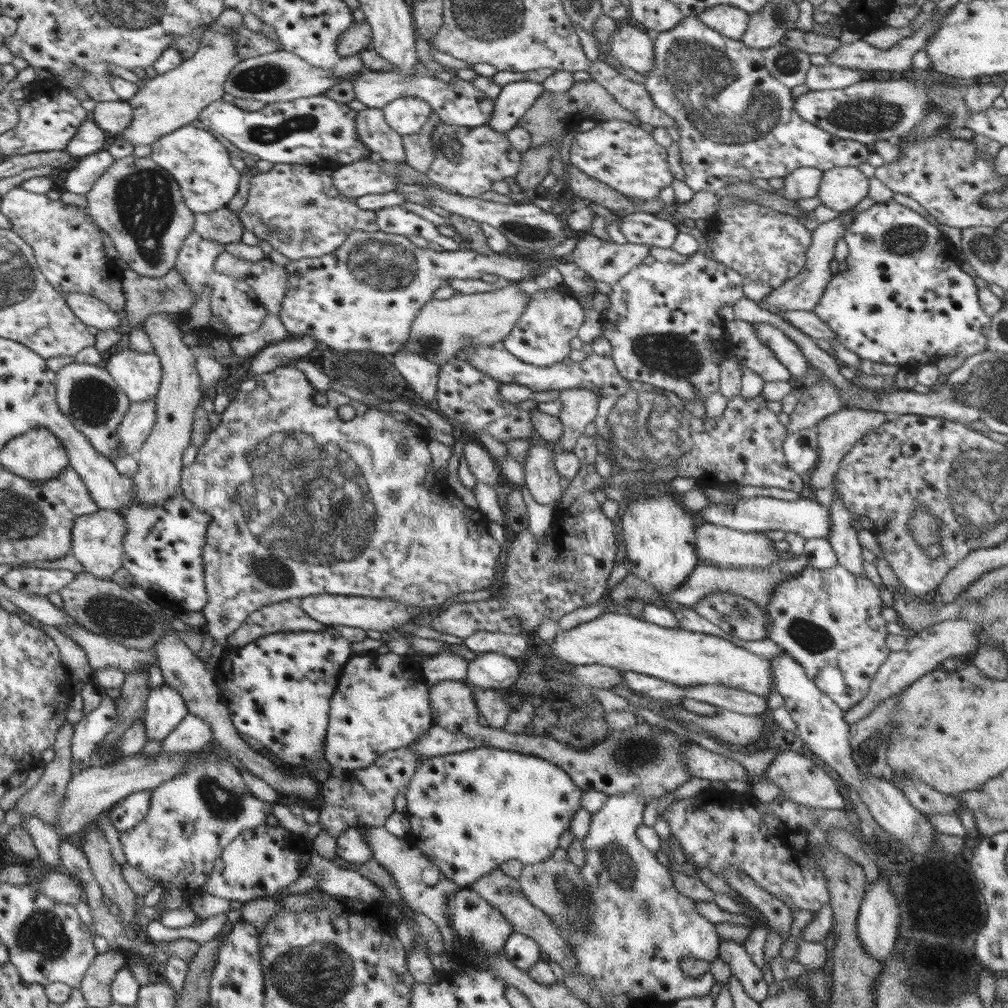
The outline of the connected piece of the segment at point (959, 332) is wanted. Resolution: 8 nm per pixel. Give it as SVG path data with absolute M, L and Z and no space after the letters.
M895 201L876 203L874 206L870 206L865 212L860 212L860 214L857 214L853 218L853 222L846 230L843 240L849 249L848 257L845 260L848 268L844 271L834 271L833 277L828 281L826 290L822 293L822 297L820 297L820 301L816 304L813 312L820 320L826 322L834 330L836 338L840 340L840 344L844 348L855 352L864 360L872 360L872 362L878 362L880 364L898 365L900 368L907 367L914 371L920 365L935 364L940 357L946 354L958 355L958 353L962 353L964 357L968 358L988 349L987 342L991 318L982 311L978 303L978 288L974 284L974 278L962 271L961 264L957 258L959 252L956 252L953 246L949 244L949 241L941 234L939 228L926 221L926 218Z

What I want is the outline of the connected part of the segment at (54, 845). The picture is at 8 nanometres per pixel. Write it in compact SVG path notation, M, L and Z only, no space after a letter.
M36 815L25 816L23 820L25 822L22 826L28 831L34 846L38 849L40 860L50 870L56 870L58 868L58 845L62 840L59 831Z

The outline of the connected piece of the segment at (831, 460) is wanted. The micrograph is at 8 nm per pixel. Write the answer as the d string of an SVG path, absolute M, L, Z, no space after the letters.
M842 408L838 412L826 415L826 418L816 423L819 459L810 473L809 485L818 488L830 488L834 480L836 471L840 467L840 461L868 432L872 432L876 426L880 426L882 422L888 422L893 417L878 411L867 411L864 409L848 409Z

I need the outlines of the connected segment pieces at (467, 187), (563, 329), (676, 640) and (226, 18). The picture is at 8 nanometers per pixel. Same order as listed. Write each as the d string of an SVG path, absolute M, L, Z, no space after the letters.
M438 123L430 134L430 143L437 160L427 170L428 178L452 193L464 197L480 197L491 190L492 183L501 180L511 181L518 175L521 156L512 148L504 134L494 132L490 126L468 128Z
M567 287L540 289L540 291L530 294L524 313L499 346L528 364L540 367L550 366L568 357L571 350L570 340L578 336L583 318L584 311L580 307L579 301L575 300L575 296Z
M604 611L602 615L570 630L558 632L553 654L570 666L598 664L650 676L680 687L719 685L767 699L774 692L771 662L736 646L726 638L681 628L662 628L628 613Z
M225 8L220 16L208 25L208 30L202 36L201 44L192 58L182 61L168 72L147 78L138 92L128 99L127 103L132 106L130 126L122 129L116 137L130 142L134 147L150 146L161 136L190 125L206 106L222 98L225 94L226 77L238 61L242 61L236 56L236 44L231 40L231 33L243 23L242 17L242 13Z

